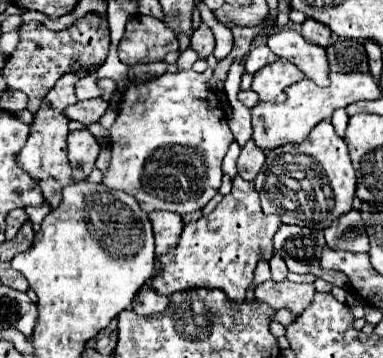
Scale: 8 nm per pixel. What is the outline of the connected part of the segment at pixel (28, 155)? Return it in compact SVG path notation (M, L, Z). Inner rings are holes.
M71 72L67 76L63 76L63 80L59 80L51 92L45 96L45 100L39 108L39 112L35 114L35 122L31 124L31 136L28 137L25 148L19 152L17 156L17 164L41 186L45 200L51 204L51 208L57 208L61 204L61 192L67 184L73 184L73 176L71 176L71 166L67 160L67 124L69 118L65 116L65 108L77 102L75 96L75 80L79 80L79 76L87 76L91 72Z

